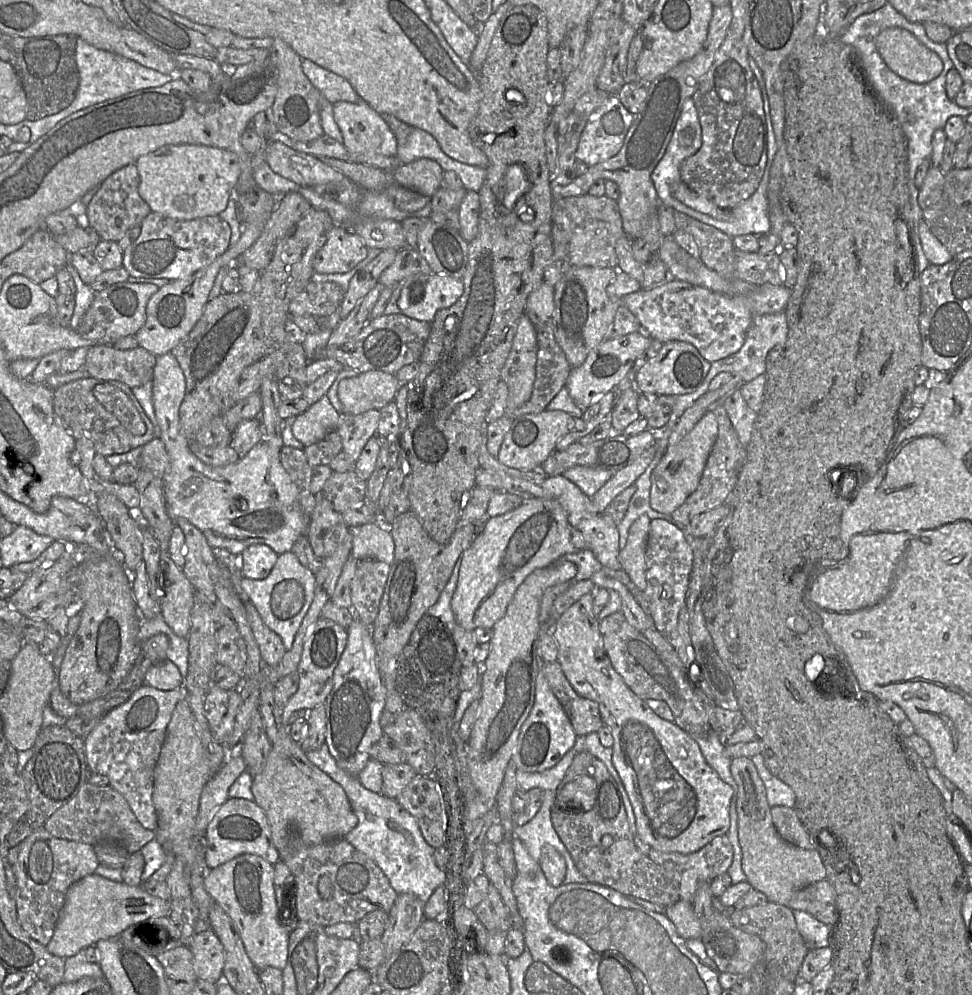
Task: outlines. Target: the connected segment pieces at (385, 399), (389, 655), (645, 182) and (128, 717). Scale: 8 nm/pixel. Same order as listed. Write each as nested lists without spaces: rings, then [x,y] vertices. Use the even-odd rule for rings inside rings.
[[[371,370],[343,379],[338,397],[344,415],[359,415],[369,410],[381,410],[394,402],[401,383],[395,374]]]
[[[412,511],[398,516],[390,525],[390,532],[395,543],[394,561],[391,564],[378,615],[371,628],[377,667],[386,688],[386,702],[380,717],[382,728],[392,724],[405,709],[403,700],[396,689],[399,657],[408,644],[417,623],[438,601],[451,577],[456,561],[467,550],[483,524],[484,522],[460,520],[457,529],[446,544],[439,544],[430,538],[421,521]]]
[[[730,4],[713,7],[708,35],[700,51],[691,59],[677,64],[646,84],[647,98],[644,108],[635,115],[618,154],[606,161],[590,166],[585,174],[577,176],[570,184],[554,187],[554,200],[555,198],[588,194],[590,187],[597,180],[611,180],[619,188],[618,206],[624,232],[632,239],[643,239],[643,230],[649,224],[651,216],[657,214],[658,206],[661,203],[652,182],[651,174],[666,152],[685,100],[693,96],[702,78],[714,62],[715,55],[726,37],[731,19]]]
[[[144,684],[126,702],[100,718],[84,738],[89,770],[92,774],[106,776],[109,786],[125,798],[140,824],[151,831],[158,828],[157,813],[152,801],[154,768],[175,706],[187,697],[188,691],[184,685],[162,691]]]

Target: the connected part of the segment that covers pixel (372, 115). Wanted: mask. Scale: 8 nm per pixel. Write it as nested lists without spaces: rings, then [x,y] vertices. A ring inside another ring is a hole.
[[[365,101],[359,104],[336,102],[333,104],[333,114],[343,137],[343,145],[350,153],[396,155],[395,135],[383,116]]]

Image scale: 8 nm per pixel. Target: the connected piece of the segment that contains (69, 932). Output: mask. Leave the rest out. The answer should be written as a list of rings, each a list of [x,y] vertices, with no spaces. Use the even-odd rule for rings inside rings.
[[[88,875],[68,888],[53,936],[46,948],[52,955],[66,959],[81,949],[95,946],[100,940],[118,937],[129,927],[149,918],[170,917],[171,910],[171,900],[152,896],[141,885],[130,886],[100,875]]]

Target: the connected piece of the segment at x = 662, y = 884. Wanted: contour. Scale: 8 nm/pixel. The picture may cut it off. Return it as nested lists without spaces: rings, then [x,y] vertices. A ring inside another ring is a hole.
[[[582,751],[574,757],[561,783],[567,784],[580,775],[591,776],[596,782],[596,799],[592,809],[587,812],[564,809],[558,805],[556,797],[551,811],[552,824],[579,872],[589,882],[611,887],[625,895],[633,895],[664,908],[678,902],[679,874],[668,871],[638,849],[630,830],[622,794],[606,765],[588,751]],[[606,834],[614,838],[609,848],[604,848],[601,844],[601,839]]]

